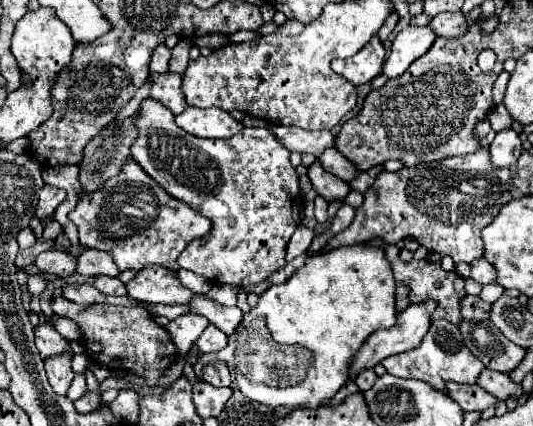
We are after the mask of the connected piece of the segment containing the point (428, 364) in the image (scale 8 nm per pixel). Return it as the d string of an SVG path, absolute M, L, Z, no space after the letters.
M445 319L432 321L424 341L420 343L420 347L408 351L408 353L386 357L382 361L382 365L386 367L386 371L390 375L398 375L398 377L404 377L404 379L420 379L420 381L424 381L424 383L428 383L428 385L432 385L432 387L436 387L440 391L446 391L446 387L444 387L446 381L476 383L476 377L484 369L482 361L478 361L470 353L470 349L464 345L458 327Z

